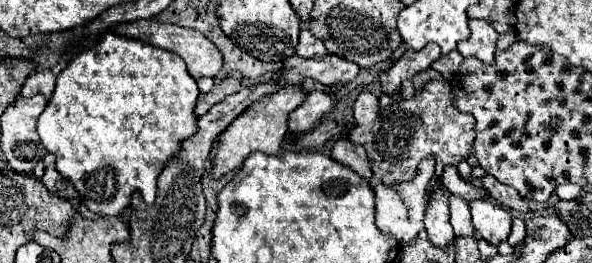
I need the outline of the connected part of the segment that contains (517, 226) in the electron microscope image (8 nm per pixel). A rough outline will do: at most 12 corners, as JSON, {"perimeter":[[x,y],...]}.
{"perimeter":[[513,218],[512,231],[508,236],[510,246],[518,246],[526,235],[525,222]]}

